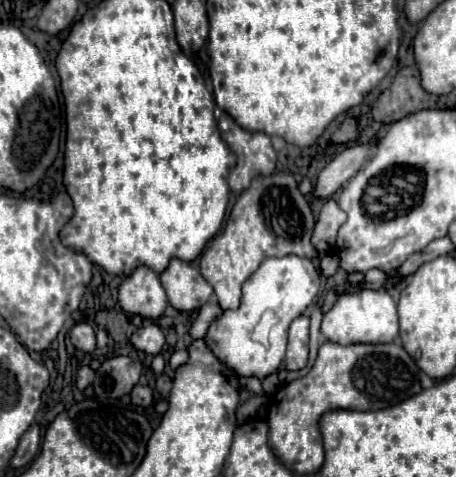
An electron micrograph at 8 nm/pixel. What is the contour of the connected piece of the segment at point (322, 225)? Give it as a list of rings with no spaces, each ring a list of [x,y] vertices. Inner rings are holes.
[[[328,199],[324,203],[320,217],[316,221],[316,227],[314,227],[314,235],[312,235],[314,249],[320,253],[330,251],[336,243],[336,233],[344,221],[346,221],[344,211],[338,207],[338,203],[334,199]]]

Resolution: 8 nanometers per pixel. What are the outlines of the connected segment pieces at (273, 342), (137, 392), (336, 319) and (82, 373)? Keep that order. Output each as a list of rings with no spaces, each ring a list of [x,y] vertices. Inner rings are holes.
[[[266,257],[242,285],[242,303],[238,309],[224,311],[206,331],[208,349],[234,373],[242,377],[264,379],[280,367],[286,355],[288,327],[300,317],[318,295],[320,273],[306,257]]]
[[[136,385],[130,395],[132,395],[132,403],[134,403],[134,405],[140,405],[140,407],[150,407],[150,405],[154,405],[154,391],[152,391],[150,387]]]
[[[362,289],[358,293],[342,295],[332,305],[332,309],[326,311],[326,315],[324,315],[322,335],[328,341],[340,343],[340,345],[390,343],[390,341],[394,341],[398,337],[396,301],[390,297],[388,291],[372,291],[372,289]]]
[[[82,367],[82,369],[78,371],[78,375],[76,375],[76,387],[78,387],[80,391],[84,391],[92,381],[94,381],[94,371],[92,371],[90,367]]]

